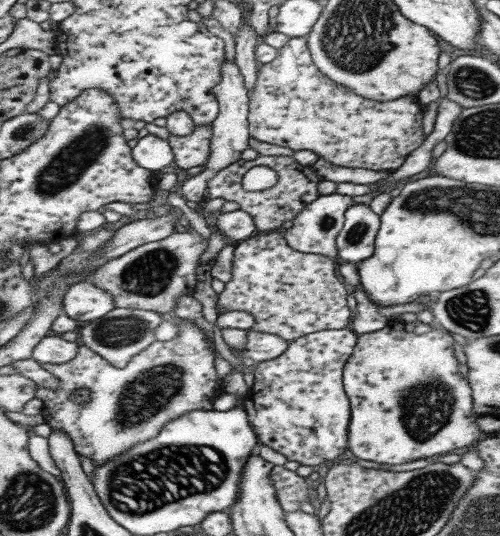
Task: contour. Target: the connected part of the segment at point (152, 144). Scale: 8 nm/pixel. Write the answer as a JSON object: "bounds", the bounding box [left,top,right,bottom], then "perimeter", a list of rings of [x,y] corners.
{"bounds":[133,134,176,172],"perimeter":[[[148,134],[140,138],[133,147],[135,160],[143,168],[157,172],[176,160],[174,150],[168,139]]]}

